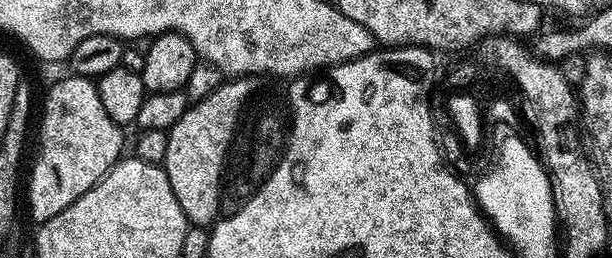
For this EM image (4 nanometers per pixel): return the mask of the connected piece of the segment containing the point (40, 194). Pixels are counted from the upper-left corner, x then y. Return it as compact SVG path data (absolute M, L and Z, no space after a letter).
M69 76L62 78L46 94L46 103L42 106L42 155L34 162L34 171L30 174L30 214L35 223L52 220L64 208L71 206L77 198L84 196L100 181L108 171L123 157L123 127L118 126L108 116L104 104L100 101L100 92L91 79Z

